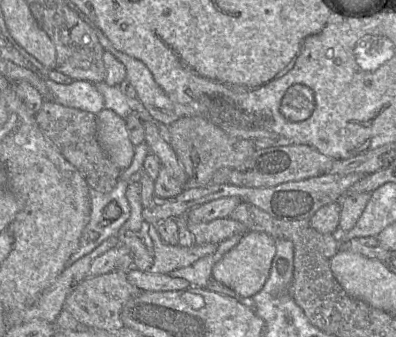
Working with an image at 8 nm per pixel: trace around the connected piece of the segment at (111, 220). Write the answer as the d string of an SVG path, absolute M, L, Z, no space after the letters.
M118 179L109 193L102 193L89 188L91 232L85 232L81 245L87 246L97 237L104 239L117 236L121 226L130 215L130 207L126 198L126 188L130 182Z

